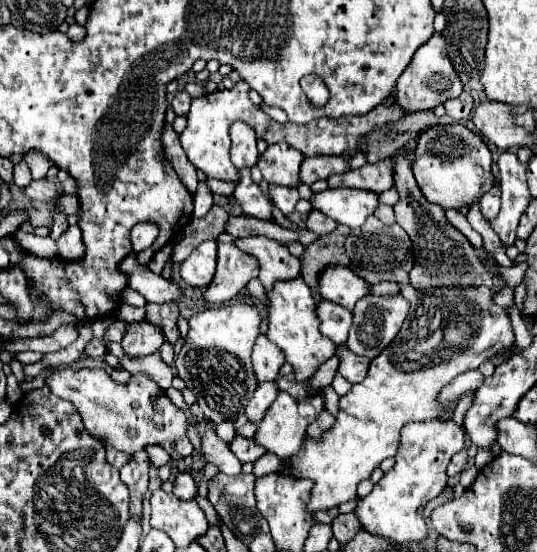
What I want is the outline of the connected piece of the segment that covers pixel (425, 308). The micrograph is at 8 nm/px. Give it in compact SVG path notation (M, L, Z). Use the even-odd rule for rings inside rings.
M399 284L401 296L409 302L409 314L401 332L395 336L393 344L385 348L377 358L371 360L369 372L363 382L355 384L349 394L341 396L339 416L335 426L325 432L321 440L305 440L301 456L293 456L287 464L293 466L293 476L315 480L309 508L313 512L339 506L357 496L357 484L371 478L371 472L385 460L397 454L401 444L401 428L407 422L423 422L441 418L449 412L449 404L439 402L439 392L457 374L467 370L477 370L485 360L509 350L515 344L513 326L505 308L497 306L493 296L495 290L487 286L467 286L467 288L413 288L411 284Z

